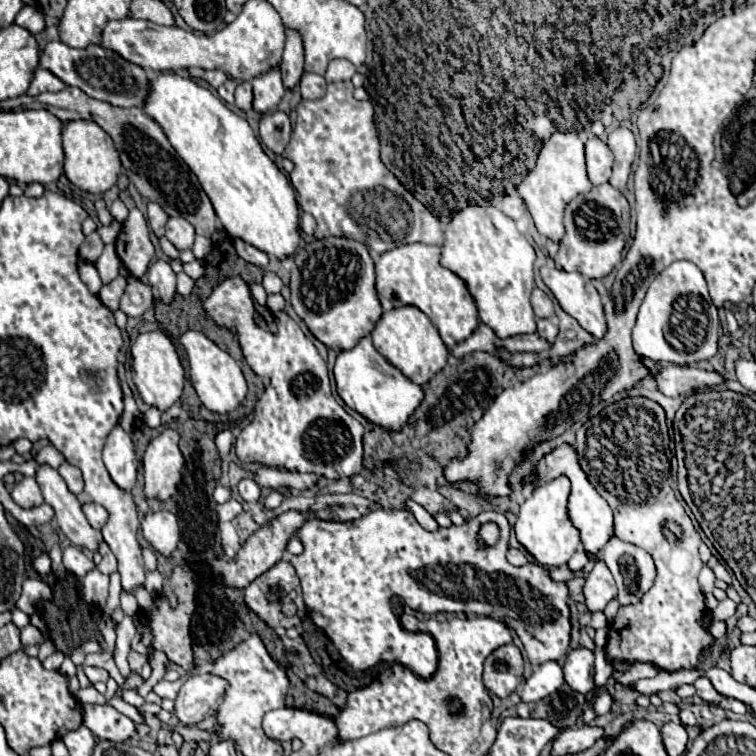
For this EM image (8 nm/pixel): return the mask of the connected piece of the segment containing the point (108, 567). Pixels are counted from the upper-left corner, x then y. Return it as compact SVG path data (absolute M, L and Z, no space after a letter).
M100 553L102 555L102 563L98 565L98 569L102 573L116 573L116 557L112 553Z

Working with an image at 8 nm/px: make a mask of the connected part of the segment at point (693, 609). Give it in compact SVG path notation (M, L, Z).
M626 397L604 407L596 417L588 419L586 427L586 449L584 459L588 463L588 479L594 489L608 501L614 509L616 519L616 535L622 541L634 543L646 549L656 565L656 581L648 593L642 595L638 605L620 605L618 615L608 625L608 643L604 647L606 659L626 661L626 663L652 663L662 671L678 671L678 669L696 669L704 651L714 645L714 637L702 621L708 621L708 609L704 603L704 595L698 585L698 573L702 569L702 561L698 555L698 545L702 537L694 529L690 517L684 507L676 499L670 485L670 437L666 427L664 409L646 397Z

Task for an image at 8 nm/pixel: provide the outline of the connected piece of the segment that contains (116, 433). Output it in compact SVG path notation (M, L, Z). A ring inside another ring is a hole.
M120 425L112 429L112 433L106 439L106 447L102 451L102 461L112 477L112 481L124 489L132 491L136 483L136 471L138 471L138 459L134 453L134 445L128 433Z

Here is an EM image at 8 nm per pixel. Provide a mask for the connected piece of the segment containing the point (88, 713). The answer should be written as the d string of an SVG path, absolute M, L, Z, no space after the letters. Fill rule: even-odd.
M82 705L82 723L104 741L126 741L134 735L136 727L126 715L116 711L112 705Z

